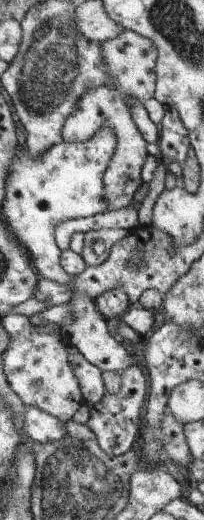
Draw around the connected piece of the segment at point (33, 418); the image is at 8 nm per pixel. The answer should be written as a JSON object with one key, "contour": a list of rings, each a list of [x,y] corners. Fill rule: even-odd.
{"contour":[[[25,405],[23,431],[31,442],[49,443],[67,436],[64,422],[33,406]]]}

